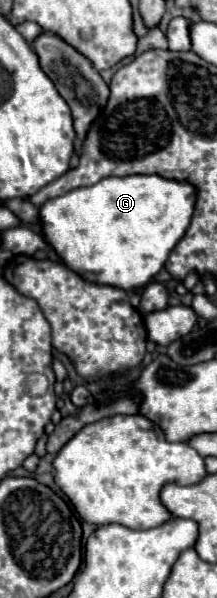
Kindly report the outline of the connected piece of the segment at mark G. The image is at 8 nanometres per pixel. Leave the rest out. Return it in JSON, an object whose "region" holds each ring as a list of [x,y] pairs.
{"region":[[[129,175],[101,179],[89,187],[77,187],[41,205],[43,239],[61,255],[65,267],[89,283],[111,285],[123,291],[145,287],[165,265],[171,249],[185,235],[195,189],[189,183],[169,181],[157,175]]]}

